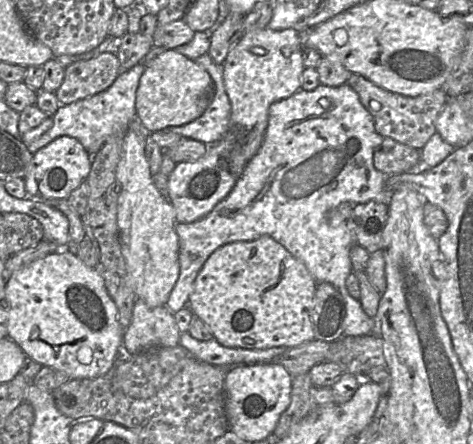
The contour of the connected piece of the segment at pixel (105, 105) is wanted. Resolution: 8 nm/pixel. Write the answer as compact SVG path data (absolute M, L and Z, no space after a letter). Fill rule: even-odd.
M137 64L118 74L114 82L102 92L71 104L60 105L52 116L51 128L32 143L26 145L28 151L34 155L56 138L70 136L76 138L91 156L94 155L109 138L126 132L129 124L137 120L136 91L144 70L144 64Z

